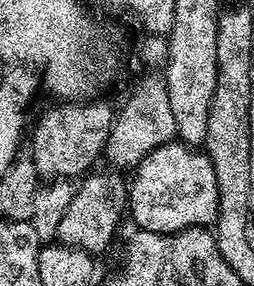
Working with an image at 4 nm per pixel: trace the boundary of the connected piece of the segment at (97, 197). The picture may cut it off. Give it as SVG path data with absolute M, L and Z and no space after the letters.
M119 172L87 174L75 186L75 193L70 199L70 205L63 212L62 221L58 225L55 240L62 245L85 249L87 253L99 255L116 235L120 227L120 220L126 217L126 202L128 199L128 185Z

